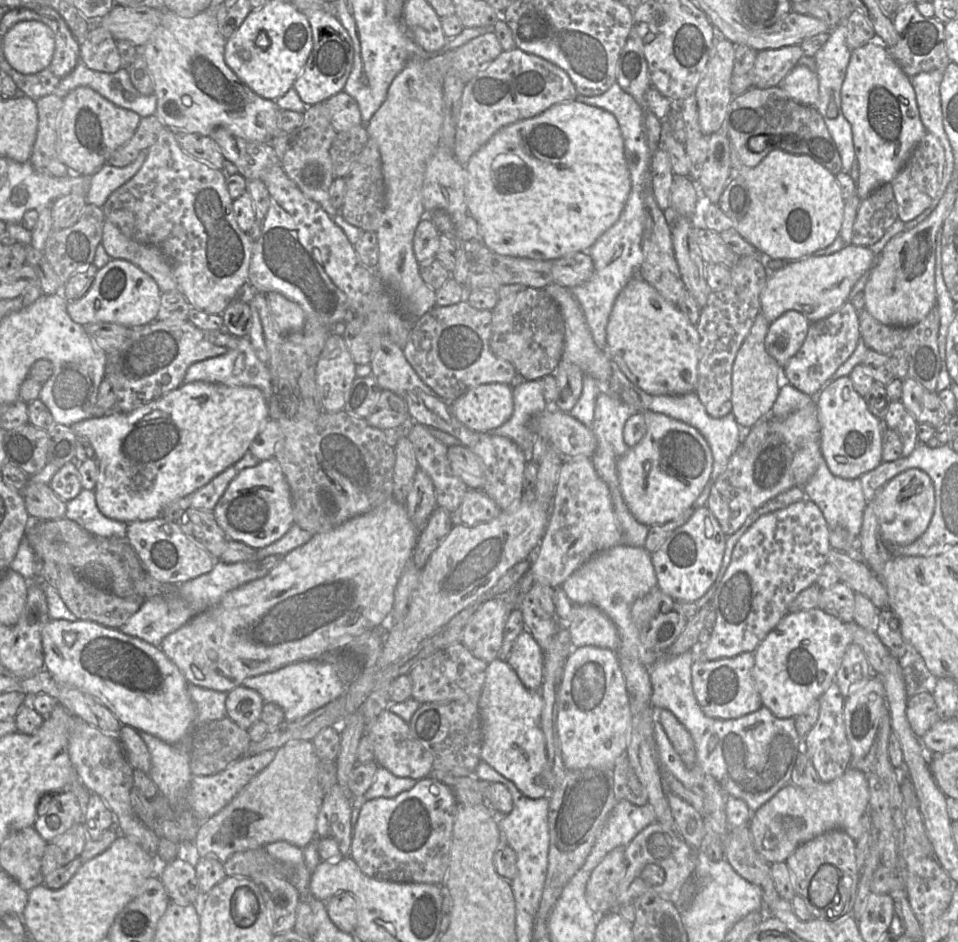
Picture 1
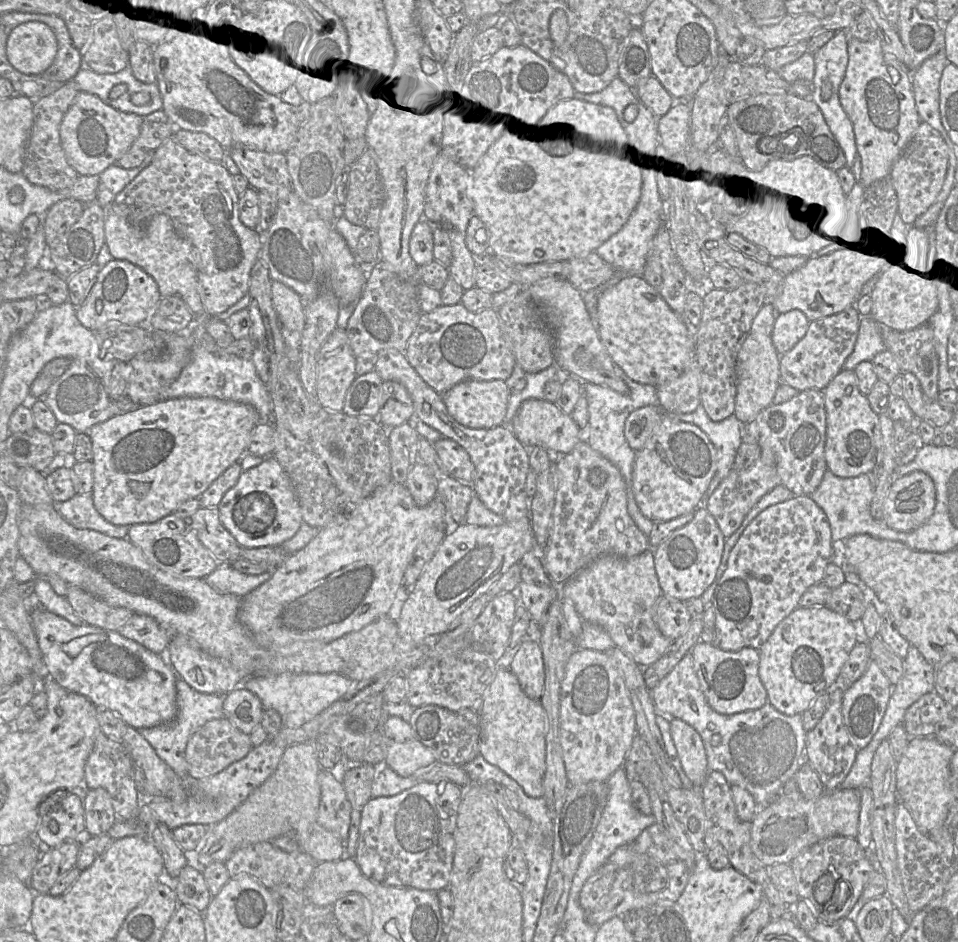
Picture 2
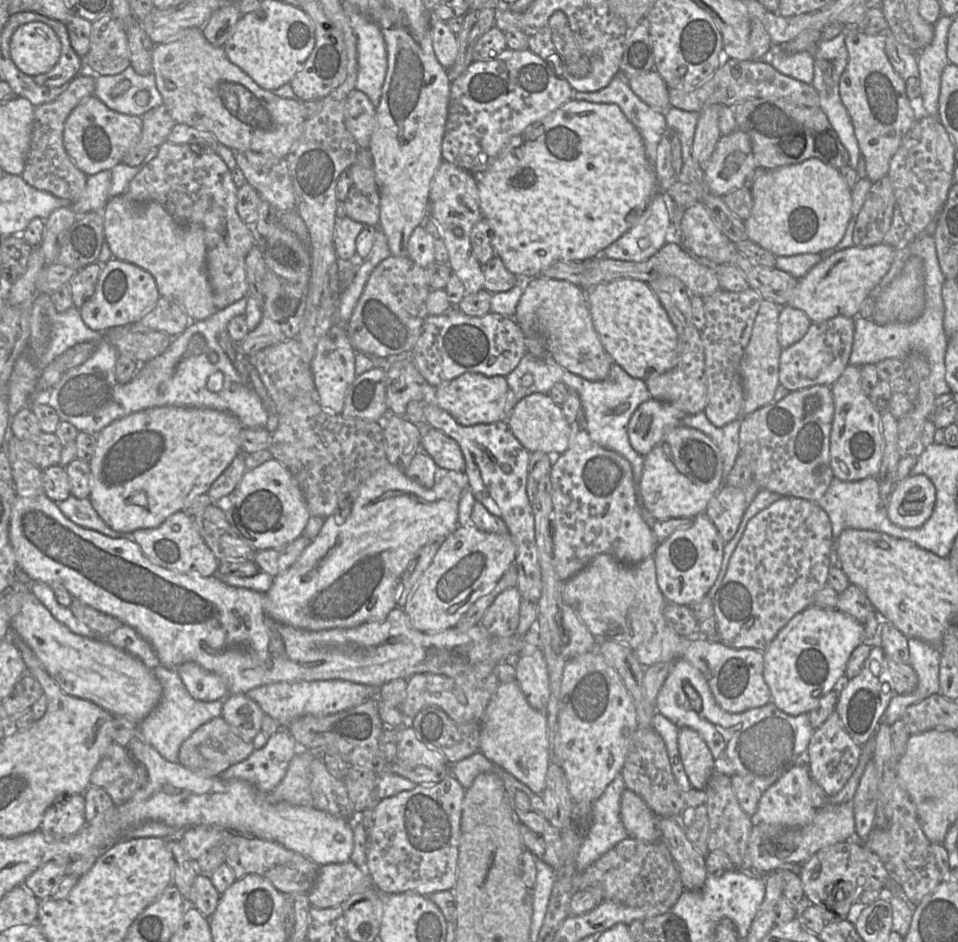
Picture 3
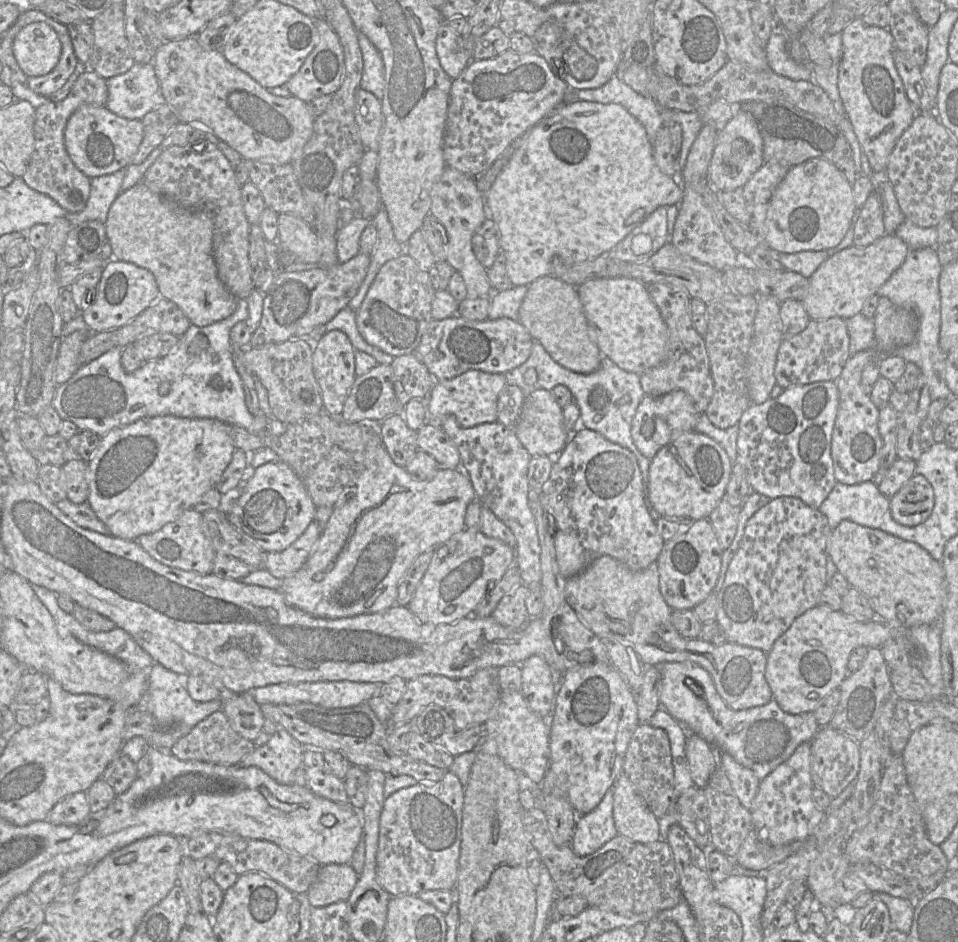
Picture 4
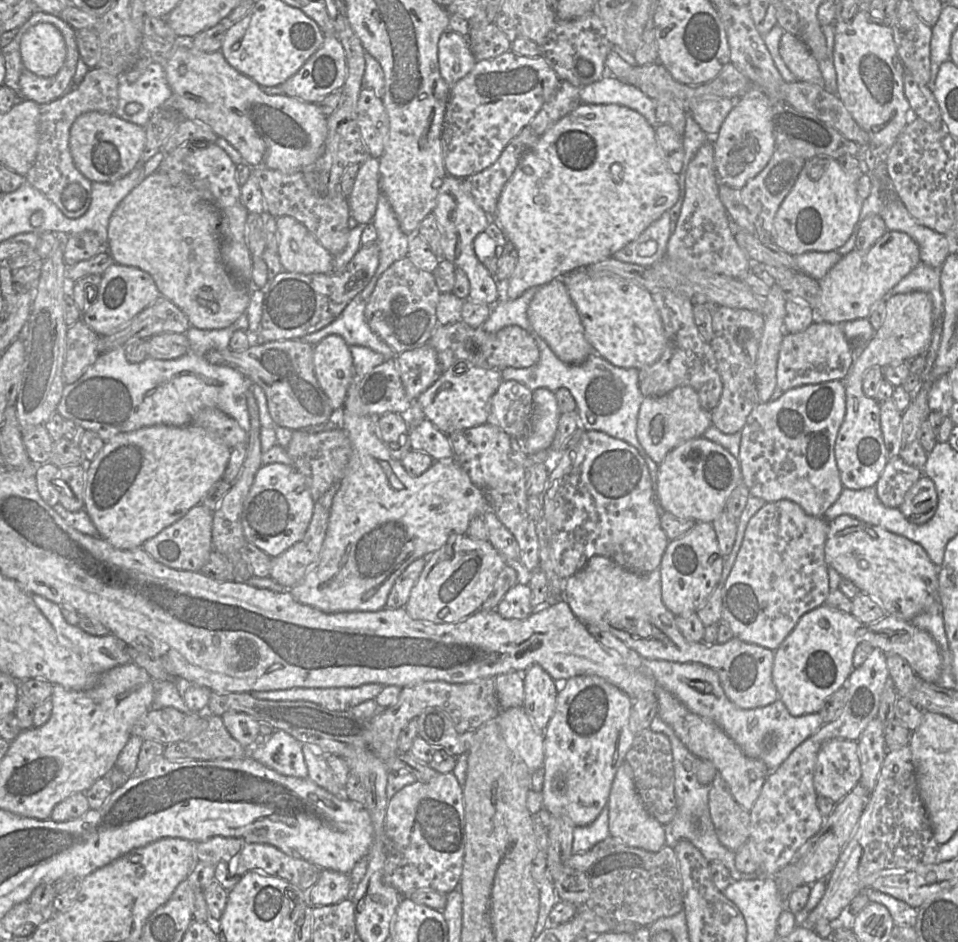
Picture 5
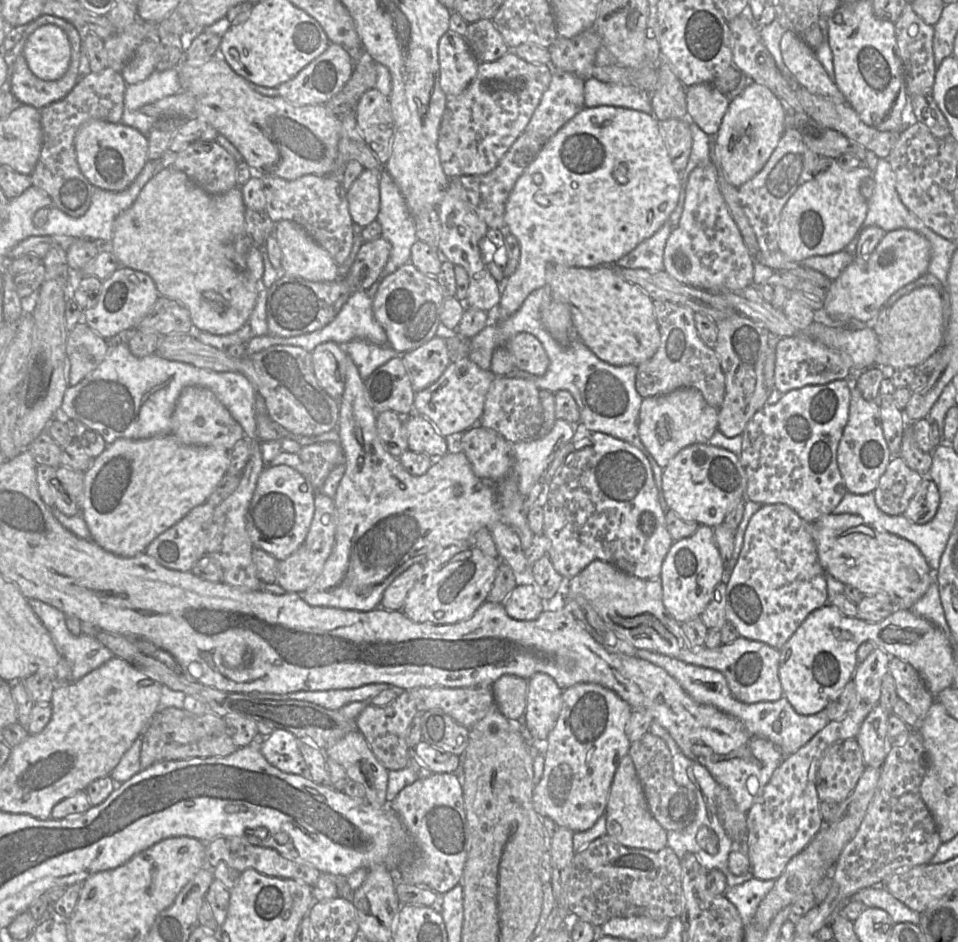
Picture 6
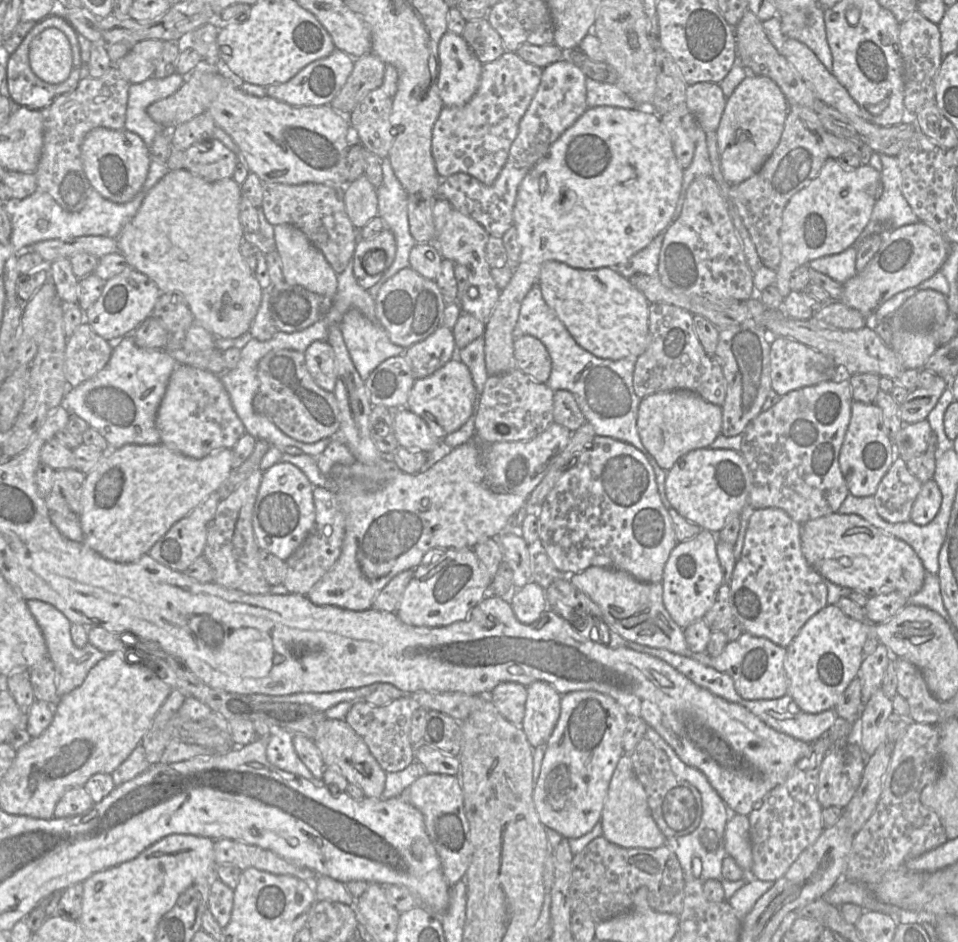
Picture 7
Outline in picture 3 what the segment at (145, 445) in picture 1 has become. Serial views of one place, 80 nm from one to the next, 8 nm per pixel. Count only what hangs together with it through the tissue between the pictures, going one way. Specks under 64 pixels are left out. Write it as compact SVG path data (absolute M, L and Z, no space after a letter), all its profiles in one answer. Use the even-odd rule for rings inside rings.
M178 406L153 407L132 413L118 419L106 426L96 434L96 447L94 455L89 462L91 469L91 492L89 499L100 518L114 531L130 536L138 529L152 529L161 525L169 516L182 511L196 497L207 494L211 485L232 463L237 454L241 452L240 421L228 412L213 409L200 409Z

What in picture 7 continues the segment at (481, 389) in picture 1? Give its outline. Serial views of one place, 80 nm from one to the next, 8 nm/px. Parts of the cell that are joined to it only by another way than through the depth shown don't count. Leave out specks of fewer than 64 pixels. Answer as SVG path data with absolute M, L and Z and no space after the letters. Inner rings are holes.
M452 358L431 375L415 380L406 408L421 417L435 437L443 439L461 428L469 419L476 399L476 390L468 367Z

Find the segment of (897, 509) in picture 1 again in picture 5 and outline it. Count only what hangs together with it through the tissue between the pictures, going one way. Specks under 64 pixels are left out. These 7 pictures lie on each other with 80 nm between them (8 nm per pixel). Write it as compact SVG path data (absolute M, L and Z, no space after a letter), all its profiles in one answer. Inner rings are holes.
M923 474L906 493L898 509L911 523L922 525L934 515L937 502L935 484Z

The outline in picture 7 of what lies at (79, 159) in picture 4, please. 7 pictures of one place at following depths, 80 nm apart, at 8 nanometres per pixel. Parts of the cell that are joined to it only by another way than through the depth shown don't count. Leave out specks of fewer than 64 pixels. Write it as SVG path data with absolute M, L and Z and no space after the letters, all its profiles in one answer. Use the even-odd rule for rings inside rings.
M97 127L87 133L81 145L81 159L89 182L115 203L126 203L140 191L148 175L150 156L150 149L141 137L126 129Z

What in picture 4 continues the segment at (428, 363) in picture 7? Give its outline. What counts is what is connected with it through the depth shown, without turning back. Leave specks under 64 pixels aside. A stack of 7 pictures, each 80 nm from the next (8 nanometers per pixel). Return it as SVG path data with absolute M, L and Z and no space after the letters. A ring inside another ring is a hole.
M415 353L395 357L390 364L393 388L402 408L412 399L427 399L435 378Z

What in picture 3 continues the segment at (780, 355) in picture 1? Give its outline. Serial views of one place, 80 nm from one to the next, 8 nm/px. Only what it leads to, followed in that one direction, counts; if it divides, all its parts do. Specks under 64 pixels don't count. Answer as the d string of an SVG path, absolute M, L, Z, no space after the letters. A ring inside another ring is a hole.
M788 304L780 306L778 340L784 349L799 341L807 333L812 321L799 308Z

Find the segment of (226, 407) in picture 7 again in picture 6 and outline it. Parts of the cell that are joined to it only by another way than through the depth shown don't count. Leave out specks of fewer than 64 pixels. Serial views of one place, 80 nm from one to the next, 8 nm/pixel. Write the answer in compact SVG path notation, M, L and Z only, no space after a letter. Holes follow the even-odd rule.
M188 386L182 390L172 416L171 433L187 445L212 446L228 451L231 451L238 441L245 438L241 425L215 394L199 386Z

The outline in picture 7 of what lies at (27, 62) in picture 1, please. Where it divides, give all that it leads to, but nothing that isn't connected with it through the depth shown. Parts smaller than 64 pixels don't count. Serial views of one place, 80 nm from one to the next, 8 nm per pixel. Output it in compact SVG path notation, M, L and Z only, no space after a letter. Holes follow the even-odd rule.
M57 28L38 34L30 44L29 62L33 73L44 82L64 82L72 69L72 49L66 35Z

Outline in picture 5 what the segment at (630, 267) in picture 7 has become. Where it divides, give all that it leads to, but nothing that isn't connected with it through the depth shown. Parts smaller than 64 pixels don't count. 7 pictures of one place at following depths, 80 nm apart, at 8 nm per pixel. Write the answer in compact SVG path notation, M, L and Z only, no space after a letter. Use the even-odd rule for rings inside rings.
M665 211L635 240L615 252L612 258L625 263L651 267L666 255L670 236L670 214L669 211Z

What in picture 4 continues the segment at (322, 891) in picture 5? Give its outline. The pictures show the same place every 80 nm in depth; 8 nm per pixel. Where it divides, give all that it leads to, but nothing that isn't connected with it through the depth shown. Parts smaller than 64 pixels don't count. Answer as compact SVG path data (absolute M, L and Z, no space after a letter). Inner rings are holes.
M350 863L320 866L318 876L307 892L310 905L317 908L347 901L358 878Z

